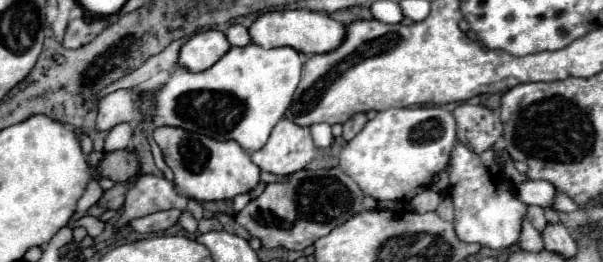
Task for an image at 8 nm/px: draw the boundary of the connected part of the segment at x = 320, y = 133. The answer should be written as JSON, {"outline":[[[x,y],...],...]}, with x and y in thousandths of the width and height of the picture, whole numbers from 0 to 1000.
{"outline":[[[527,469],[527,477],[514,485],[514,500],[517,500],[517,531],[521,531],[527,569],[547,569],[554,523],[547,508],[547,477],[544,469]]]}

